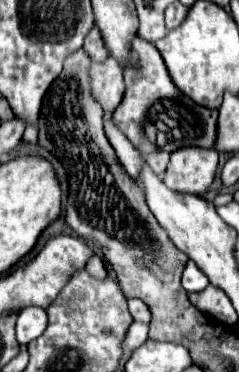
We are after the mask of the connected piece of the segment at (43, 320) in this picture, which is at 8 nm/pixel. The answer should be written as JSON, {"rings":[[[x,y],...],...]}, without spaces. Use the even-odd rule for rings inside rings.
{"rings":[[[30,306],[22,309],[16,320],[16,338],[20,344],[28,344],[38,338],[48,326],[46,308]]]}

